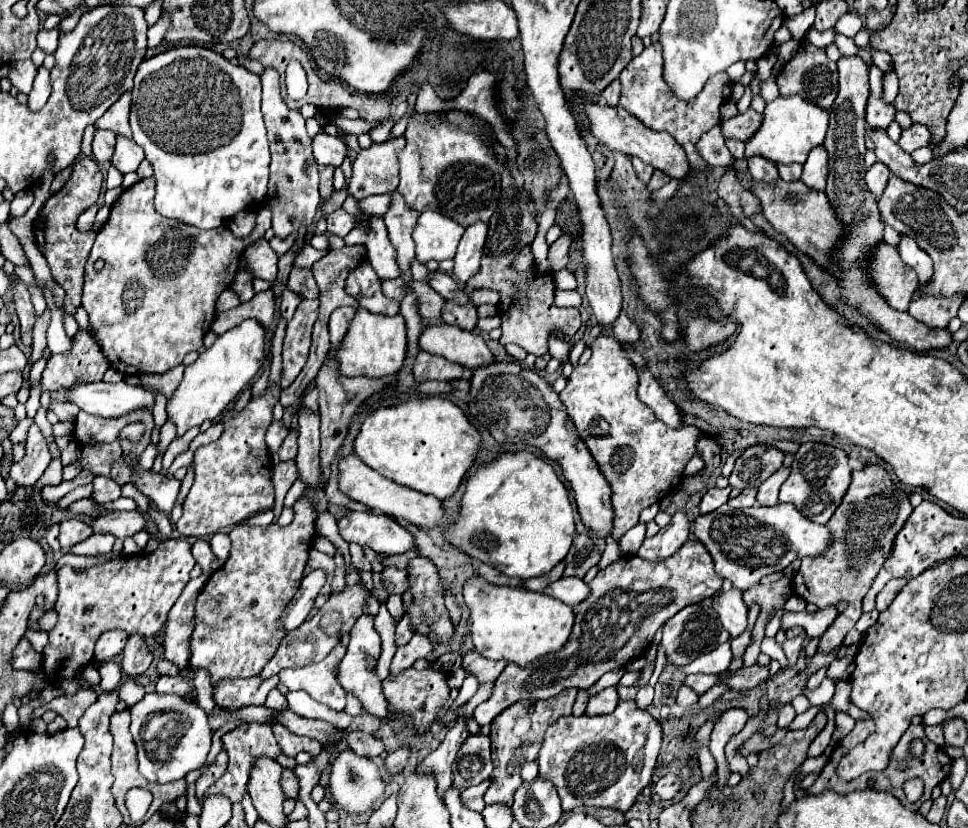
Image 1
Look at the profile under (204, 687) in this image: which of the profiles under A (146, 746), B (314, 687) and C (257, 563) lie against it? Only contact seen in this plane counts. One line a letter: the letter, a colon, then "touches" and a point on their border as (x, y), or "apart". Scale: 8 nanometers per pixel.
A: touches (202, 708)
B: apart
C: touches (205, 669)

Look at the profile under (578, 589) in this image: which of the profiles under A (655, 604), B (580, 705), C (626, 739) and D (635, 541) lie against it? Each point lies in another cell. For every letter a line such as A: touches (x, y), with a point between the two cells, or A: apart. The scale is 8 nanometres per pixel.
A: touches (586, 597)
B: apart
C: apart
D: apart

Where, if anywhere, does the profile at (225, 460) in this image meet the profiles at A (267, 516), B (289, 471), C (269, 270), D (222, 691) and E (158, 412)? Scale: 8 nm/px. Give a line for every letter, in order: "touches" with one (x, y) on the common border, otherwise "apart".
A: touches (255, 513)
B: touches (273, 487)
C: apart
D: apart
E: apart

